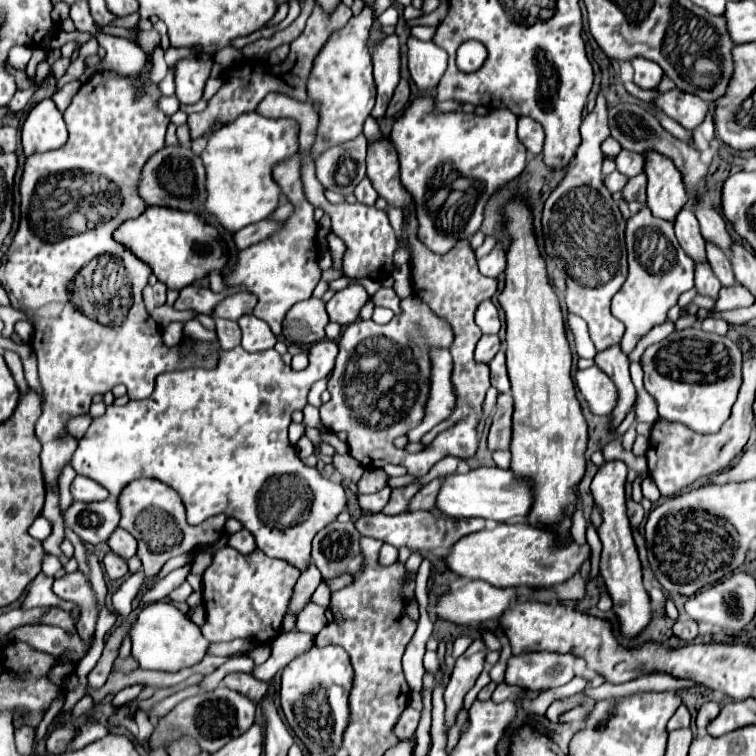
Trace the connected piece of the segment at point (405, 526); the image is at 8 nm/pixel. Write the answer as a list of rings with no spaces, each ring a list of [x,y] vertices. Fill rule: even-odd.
[[[407,511],[399,515],[383,515],[383,513],[361,515],[355,521],[355,527],[361,535],[379,539],[397,549],[407,547],[411,551],[429,551],[435,547],[451,547],[459,537],[485,529],[485,521],[483,519],[449,519],[447,515],[441,515],[435,511]]]

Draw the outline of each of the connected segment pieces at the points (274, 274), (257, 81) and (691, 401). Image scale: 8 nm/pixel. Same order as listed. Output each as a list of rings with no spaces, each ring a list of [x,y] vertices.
[[[297,151],[291,159],[285,159],[273,167],[273,179],[277,181],[283,197],[293,205],[293,213],[283,221],[283,227],[275,231],[261,243],[255,243],[237,253],[235,269],[225,275],[227,287],[245,287],[247,291],[259,297],[255,307],[255,317],[263,319],[275,335],[281,335],[281,323],[285,313],[299,301],[311,297],[319,275],[313,269],[319,269],[319,251],[317,251],[317,221],[313,219],[313,205],[307,201],[303,183],[301,183],[301,161],[303,155]]]
[[[339,3],[333,13],[325,13],[319,5],[315,5],[313,13],[307,19],[305,31],[291,43],[289,55],[281,63],[247,59],[247,61],[241,61],[241,63],[229,67],[223,77],[221,89],[209,99],[207,107],[201,113],[191,113],[187,117],[191,141],[207,135],[217,125],[231,123],[233,119],[237,119],[237,115],[241,115],[245,111],[255,111],[257,103],[269,93],[283,93],[297,101],[309,101],[309,97],[305,95],[305,79],[309,77],[309,67],[313,65],[313,55],[317,55],[317,51],[323,47],[323,43],[331,35],[331,31],[335,31],[337,27],[343,27],[349,21],[349,17],[351,17],[351,9],[343,3]]]
[[[691,327],[675,331],[645,349],[641,367],[645,371],[645,389],[655,397],[661,419],[685,423],[697,433],[717,433],[729,419],[741,387],[741,351],[729,337]]]

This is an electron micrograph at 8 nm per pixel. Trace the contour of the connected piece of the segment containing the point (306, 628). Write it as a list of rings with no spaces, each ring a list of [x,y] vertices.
[[[315,603],[307,605],[307,607],[299,613],[299,617],[297,617],[297,629],[303,631],[303,633],[309,633],[309,635],[313,635],[313,637],[325,627],[325,623],[327,623],[327,619],[325,619],[325,609],[319,607],[319,605],[315,605]]]

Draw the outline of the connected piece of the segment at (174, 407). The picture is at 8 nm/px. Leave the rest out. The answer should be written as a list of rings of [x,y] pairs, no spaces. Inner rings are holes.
[[[321,339],[319,343],[315,343],[309,349],[309,367],[305,371],[293,371],[289,365],[285,365],[281,361],[281,355],[275,349],[267,349],[267,351],[259,351],[259,353],[247,353],[243,347],[235,347],[231,351],[219,351],[219,355],[221,355],[219,365],[215,369],[185,369],[185,371],[175,371],[175,373],[161,373],[157,377],[153,395],[149,399],[145,399],[145,401],[129,401],[125,407],[109,405],[107,411],[101,417],[93,419],[87,433],[79,439],[77,451],[71,457],[71,467],[75,469],[77,475],[85,475],[85,477],[97,481],[99,485],[103,485],[113,497],[117,497],[121,493],[121,487],[125,487],[125,483],[131,483],[133,479],[139,479],[139,477],[159,479],[161,483],[165,483],[165,485],[169,485],[171,489],[177,491],[177,495],[181,497],[181,501],[185,505],[187,521],[191,525],[197,525],[197,523],[201,523],[203,519],[207,519],[211,515],[225,513],[225,509],[227,509],[227,517],[235,517],[237,521],[243,523],[243,527],[253,531],[253,535],[257,539],[257,547],[267,557],[283,559],[283,561],[291,563],[293,567],[297,567],[299,571],[305,571],[309,567],[309,563],[311,563],[311,541],[313,541],[313,537],[323,527],[327,527],[327,523],[337,519],[337,515],[345,509],[347,499],[345,499],[345,489],[343,489],[341,483],[335,483],[335,481],[323,477],[319,469],[307,467],[305,463],[301,463],[301,459],[297,457],[295,449],[291,447],[291,443],[287,439],[287,427],[291,423],[291,413],[295,409],[303,409],[307,405],[309,387],[317,379],[327,377],[329,371],[333,369],[333,363],[335,363],[335,357],[337,357],[337,343],[329,341],[329,339]]]

